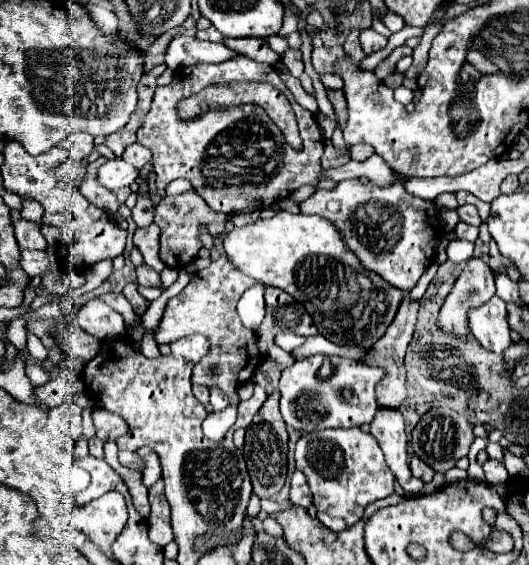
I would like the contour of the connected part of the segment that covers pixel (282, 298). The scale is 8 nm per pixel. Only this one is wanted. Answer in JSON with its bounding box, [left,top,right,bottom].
[256,288,318,354]

